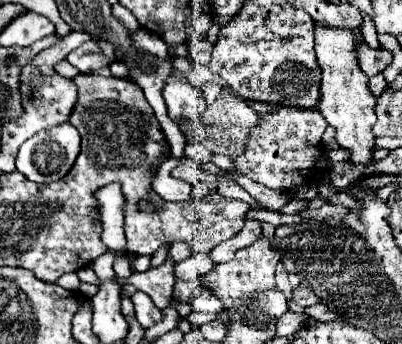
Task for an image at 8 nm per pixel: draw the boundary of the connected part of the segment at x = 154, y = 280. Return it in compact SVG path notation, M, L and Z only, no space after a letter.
M166 260L158 268L150 268L150 270L142 272L142 274L136 274L134 278L130 274L126 280L122 280L122 278L116 276L116 282L120 286L132 284L136 290L146 292L152 298L154 306L162 310L162 308L166 308L172 302L172 292L174 292L174 262Z

